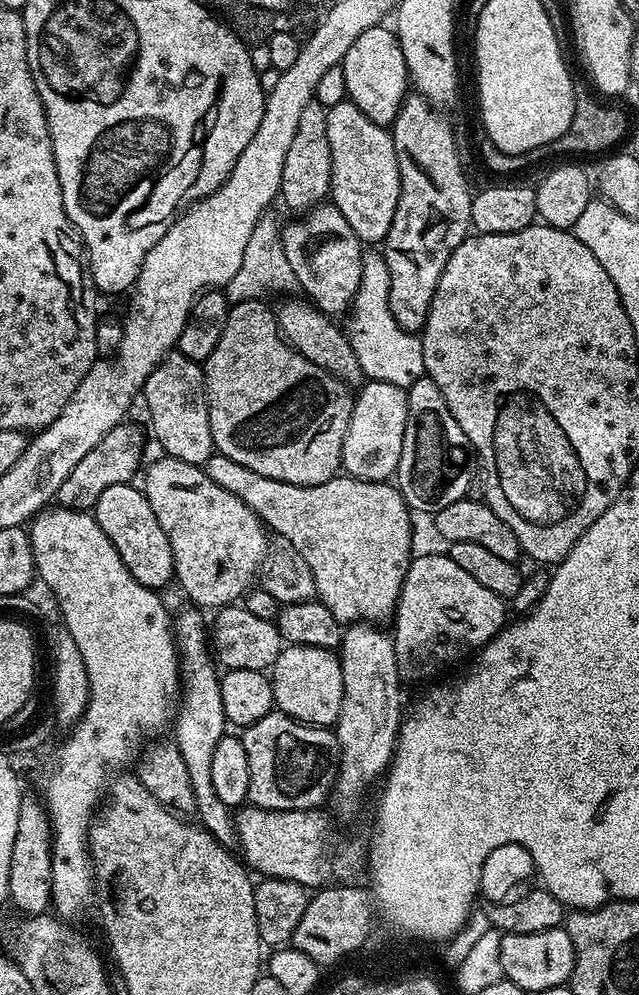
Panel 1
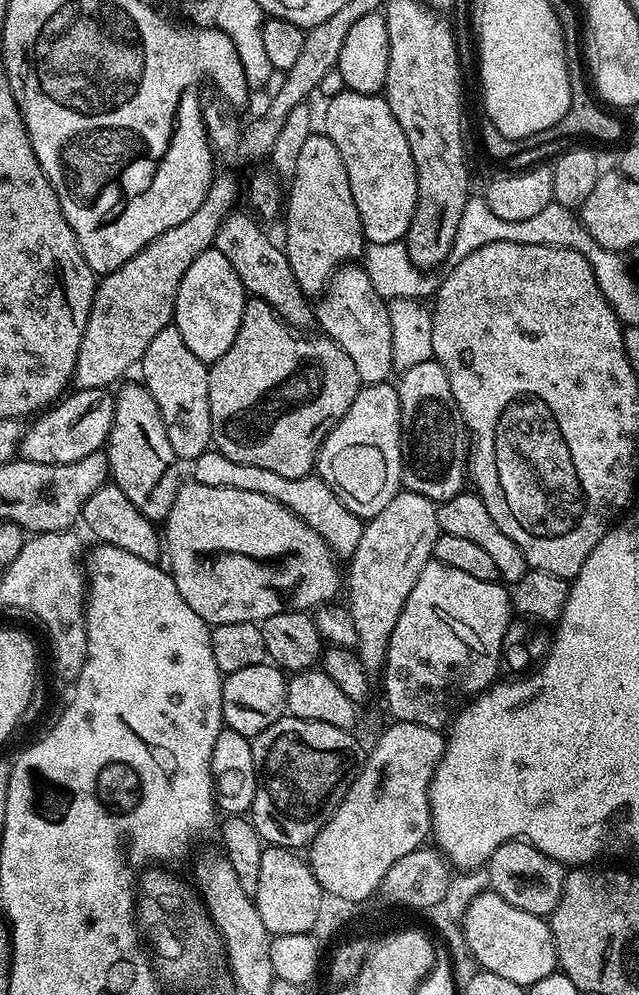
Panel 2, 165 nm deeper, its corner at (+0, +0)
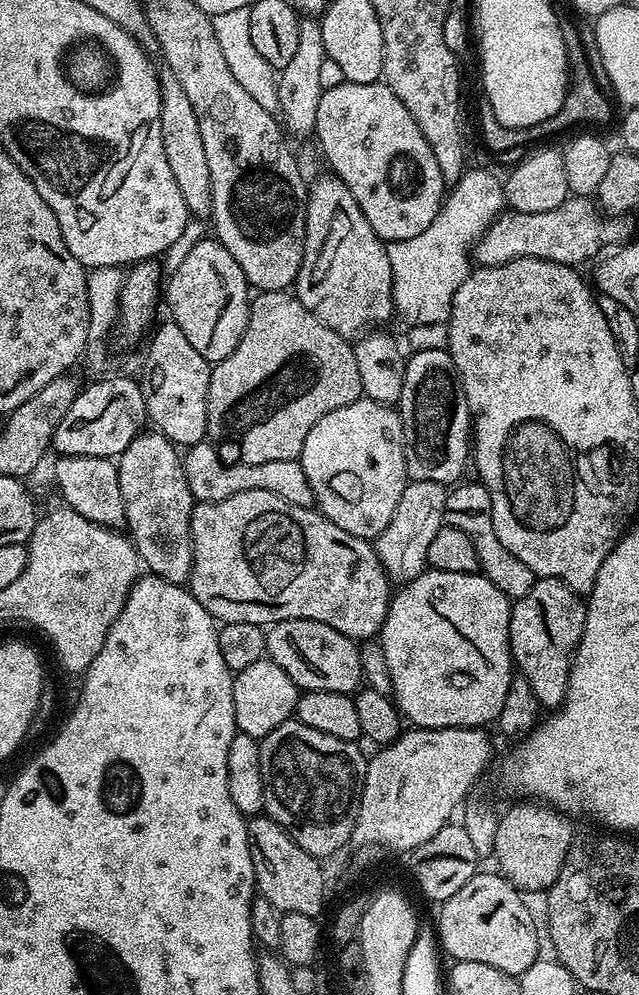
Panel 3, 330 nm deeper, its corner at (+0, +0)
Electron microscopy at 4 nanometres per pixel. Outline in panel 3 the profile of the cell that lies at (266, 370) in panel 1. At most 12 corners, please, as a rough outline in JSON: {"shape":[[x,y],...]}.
{"shape":[[291,291],[212,364],[208,436],[299,460],[361,399],[355,347]]}

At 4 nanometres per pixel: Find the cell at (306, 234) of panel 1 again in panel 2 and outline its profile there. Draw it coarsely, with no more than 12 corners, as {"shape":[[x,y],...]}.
{"shape":[[359,263],[315,301],[361,385],[393,375],[388,304]]}

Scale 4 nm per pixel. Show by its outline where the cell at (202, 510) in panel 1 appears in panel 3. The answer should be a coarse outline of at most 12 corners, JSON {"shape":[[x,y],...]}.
{"shape":[[266,490],[193,507],[217,622],[379,637],[375,547]]}

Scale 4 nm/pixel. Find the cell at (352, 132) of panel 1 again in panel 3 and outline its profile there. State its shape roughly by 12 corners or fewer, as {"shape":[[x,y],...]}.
{"shape":[[387,84],[324,89],[315,139],[381,240],[446,185]]}

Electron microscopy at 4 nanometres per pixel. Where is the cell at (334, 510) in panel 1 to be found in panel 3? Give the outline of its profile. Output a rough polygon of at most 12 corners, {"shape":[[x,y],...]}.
{"shape":[[211,443],[183,453],[193,501],[266,490],[313,507],[299,460],[223,464]]}

